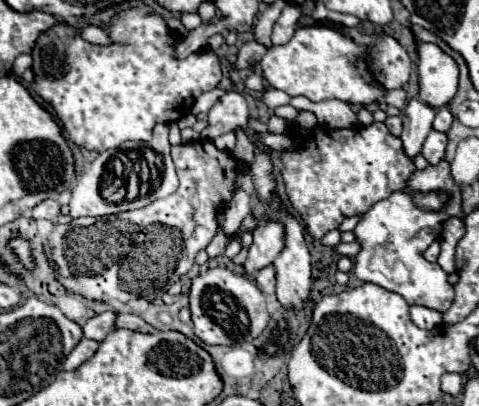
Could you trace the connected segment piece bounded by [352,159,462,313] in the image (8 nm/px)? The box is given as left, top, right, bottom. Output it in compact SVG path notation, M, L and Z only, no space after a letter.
M442 159L436 165L428 165L422 171L416 171L410 179L412 191L438 191L444 189L452 195L452 201L444 211L424 211L412 203L412 197L404 191L392 193L388 199L378 201L368 213L364 213L354 227L356 243L360 251L354 257L354 275L360 281L376 283L388 291L402 295L410 305L424 305L444 313L454 301L454 289L448 283L448 275L438 263L424 259L424 251L436 241L434 231L442 231L442 223L456 217L462 217L462 189L454 183L450 175L450 163Z

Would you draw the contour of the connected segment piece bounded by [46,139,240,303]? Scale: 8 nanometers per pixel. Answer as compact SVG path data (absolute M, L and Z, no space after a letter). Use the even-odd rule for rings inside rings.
M208 139L174 145L172 159L180 179L180 185L174 191L174 195L158 199L148 207L136 211L106 217L78 217L72 219L72 223L68 225L54 225L46 245L50 263L54 265L52 271L56 281L60 281L68 291L78 293L90 301L128 301L132 295L154 301L162 297L172 283L176 283L184 273L190 271L198 251L206 249L206 245L218 233L216 213L222 211L222 207L226 207L226 203L230 201L230 195L234 195L234 175L238 175L240 163L228 151L214 147L214 143ZM134 241L144 241L144 247L140 247L138 243L134 245Z

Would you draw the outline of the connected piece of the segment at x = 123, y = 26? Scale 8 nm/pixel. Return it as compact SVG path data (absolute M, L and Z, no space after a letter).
M150 5L122 9L102 29L112 39L112 43L104 47L88 43L78 35L74 27L56 23L46 33L38 35L30 53L34 59L32 89L38 97L42 97L42 101L50 103L64 131L68 133L68 139L82 149L106 151L130 139L150 141L154 125L178 121L180 117L190 113L190 107L196 97L218 87L218 83L222 81L220 59L208 47L194 51L186 59L174 59L178 35L172 35L172 29L164 21L164 17L158 15Z

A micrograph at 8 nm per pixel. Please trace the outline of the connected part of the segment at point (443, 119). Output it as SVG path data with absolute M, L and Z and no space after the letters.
M440 107L440 109L438 109L438 113L436 113L436 119L434 119L434 125L432 125L432 127L434 127L436 131L446 133L446 131L450 129L452 121L454 121L454 117L452 117L450 109L448 109L448 107Z

